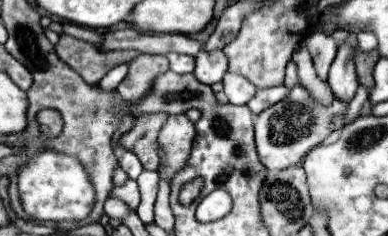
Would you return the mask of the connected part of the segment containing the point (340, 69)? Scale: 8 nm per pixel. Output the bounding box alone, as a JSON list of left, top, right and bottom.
[328,33,358,103]

